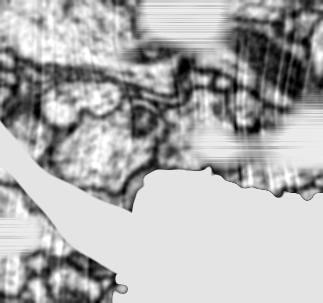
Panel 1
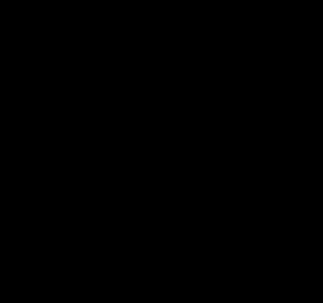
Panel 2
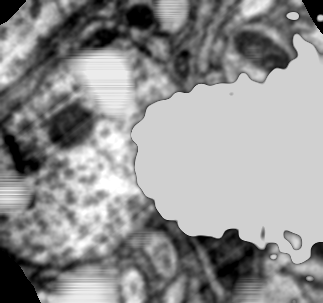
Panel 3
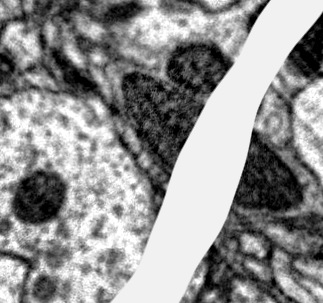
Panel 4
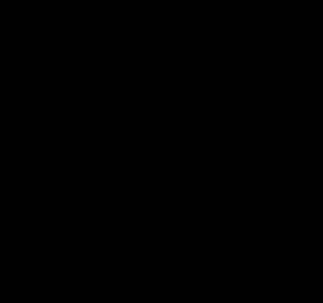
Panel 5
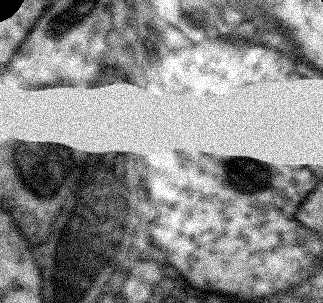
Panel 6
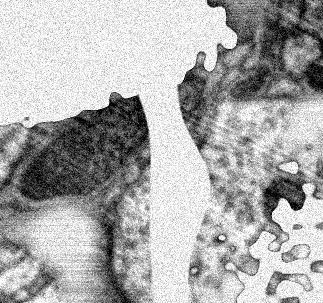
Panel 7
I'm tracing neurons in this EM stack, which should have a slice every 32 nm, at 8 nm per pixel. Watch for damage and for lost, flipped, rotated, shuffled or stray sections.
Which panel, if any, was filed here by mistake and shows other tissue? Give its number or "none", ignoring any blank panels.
1

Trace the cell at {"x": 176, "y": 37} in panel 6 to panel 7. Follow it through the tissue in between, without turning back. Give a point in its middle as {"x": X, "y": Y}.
{"x": 284, "y": 86}

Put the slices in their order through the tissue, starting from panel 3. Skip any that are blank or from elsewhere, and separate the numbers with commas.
3, 6, 7, 4

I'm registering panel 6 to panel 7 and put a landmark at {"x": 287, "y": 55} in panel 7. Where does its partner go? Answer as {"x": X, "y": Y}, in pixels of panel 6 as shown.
{"x": 155, "y": 5}

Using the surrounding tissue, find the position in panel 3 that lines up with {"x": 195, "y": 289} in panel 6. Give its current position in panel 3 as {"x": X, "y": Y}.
{"x": 108, "y": 257}

